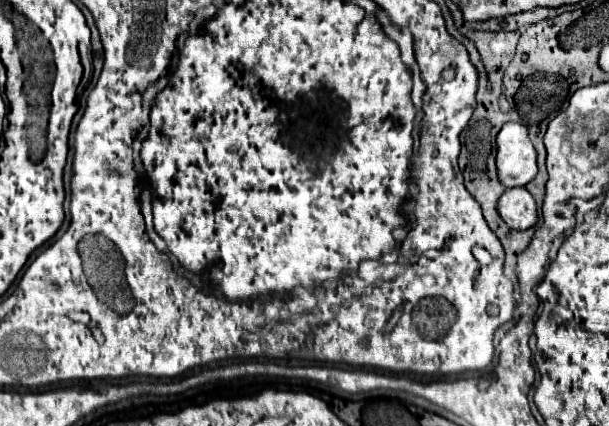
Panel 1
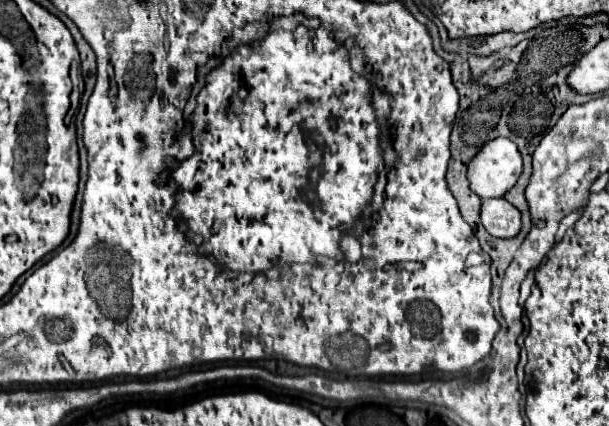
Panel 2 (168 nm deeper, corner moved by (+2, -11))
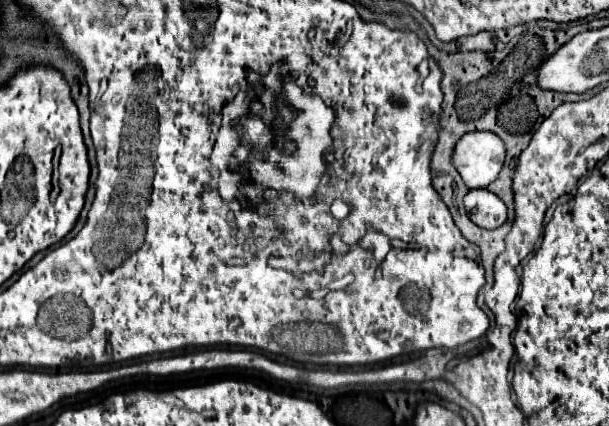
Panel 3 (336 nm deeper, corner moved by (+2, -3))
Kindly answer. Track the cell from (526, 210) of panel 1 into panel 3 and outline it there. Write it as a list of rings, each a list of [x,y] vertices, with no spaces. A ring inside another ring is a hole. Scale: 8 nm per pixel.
[[[486,188],[470,190],[464,196],[464,208],[470,220],[486,230],[494,230],[506,222],[506,206],[504,202],[488,192]]]

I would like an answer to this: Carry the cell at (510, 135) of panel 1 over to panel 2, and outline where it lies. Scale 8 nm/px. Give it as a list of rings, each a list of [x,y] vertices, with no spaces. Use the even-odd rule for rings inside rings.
[[[510,138],[486,142],[468,166],[470,188],[486,198],[502,198],[522,176],[524,162]]]

